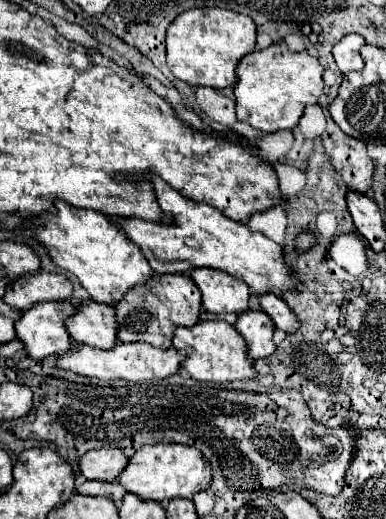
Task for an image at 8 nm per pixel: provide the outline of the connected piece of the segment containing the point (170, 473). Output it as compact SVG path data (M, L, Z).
M159 443L159 445L143 445L135 451L135 455L129 459L127 467L121 471L117 481L125 487L127 493L133 493L141 499L151 499L157 503L163 503L165 499L171 501L175 497L193 497L197 491L203 491L211 483L211 467L195 447L187 445L171 445L171 443Z

